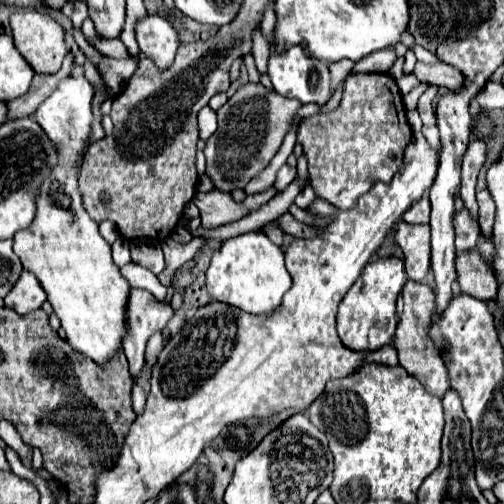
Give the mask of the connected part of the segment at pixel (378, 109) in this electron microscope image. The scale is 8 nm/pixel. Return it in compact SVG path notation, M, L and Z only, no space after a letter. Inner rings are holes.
M355 74L355 76L347 76L345 90L343 90L343 100L341 100L339 108L335 112L315 114L315 116L303 120L301 126L299 126L297 140L303 144L303 152L305 152L307 160L309 160L309 178L311 178L311 186L313 186L317 198L327 200L327 202L335 204L335 208L341 208L341 210L353 208L353 204L357 202L357 198L361 194L365 194L377 180L383 180L387 184L393 178L393 174L399 170L399 166L403 162L403 148L411 142L411 128L409 128L409 122L407 122L407 116L405 116L405 106L403 106L403 100L401 100L401 94L399 94L399 88L397 88L395 80L391 76L387 76L387 74Z

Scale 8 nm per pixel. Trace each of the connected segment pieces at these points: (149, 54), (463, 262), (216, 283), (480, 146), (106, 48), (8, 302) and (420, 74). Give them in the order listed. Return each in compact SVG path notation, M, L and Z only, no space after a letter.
M151 14L135 24L135 40L141 54L165 70L173 64L175 52L179 48L179 38L175 28L165 20L165 16Z
M477 250L457 254L457 280L461 292L477 300L491 300L497 294L495 274Z
M263 232L229 238L213 252L211 266L207 270L207 290L217 302L241 308L249 314L269 314L283 302L283 294L289 288L291 276L285 268L283 248L275 246Z
M473 138L469 142L469 148L465 150L463 168L461 168L461 198L473 216L477 216L475 184L477 184L479 170L485 164L485 158L487 158L487 144L479 138Z
M93 40L89 42L97 52L101 52L103 56L111 56L111 58L125 58L127 52L125 52L125 46L121 40Z
M23 272L17 284L13 286L13 290L5 296L5 308L13 308L17 314L29 314L41 308L45 300L47 300L47 294L41 288L39 280L33 274Z
M417 62L413 74L419 78L419 82L427 82L429 86L445 86L449 90L459 90L459 86L463 84L461 72L457 72L457 68L451 68L445 64Z

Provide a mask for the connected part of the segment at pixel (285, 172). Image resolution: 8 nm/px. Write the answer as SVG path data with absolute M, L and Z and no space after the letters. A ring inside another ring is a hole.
M283 164L283 166L281 166L281 170L279 170L279 174L277 174L275 186L277 186L279 190L285 190L285 188L295 180L295 176L297 176L297 170L295 170L295 168L291 168L289 164Z

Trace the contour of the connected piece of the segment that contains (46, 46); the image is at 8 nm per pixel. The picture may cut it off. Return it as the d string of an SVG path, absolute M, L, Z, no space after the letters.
M23 10L11 14L11 30L13 40L21 56L29 62L35 74L55 74L61 68L61 62L67 54L67 46L63 40L63 28L49 16L37 10Z

